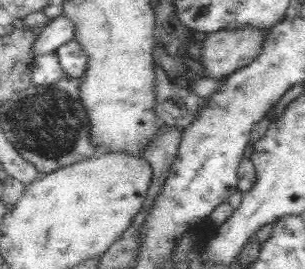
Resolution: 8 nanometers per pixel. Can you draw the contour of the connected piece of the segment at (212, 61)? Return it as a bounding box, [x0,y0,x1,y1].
[199,25,270,78]

